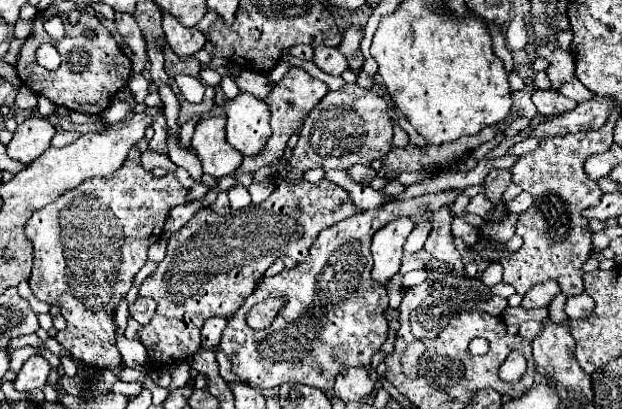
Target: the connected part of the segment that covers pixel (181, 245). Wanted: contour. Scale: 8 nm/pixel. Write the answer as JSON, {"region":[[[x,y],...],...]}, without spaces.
{"region":[[[276,177],[276,187],[270,196],[260,204],[248,205],[242,211],[234,211],[226,217],[220,217],[210,207],[200,209],[182,229],[178,229],[168,241],[168,253],[160,261],[158,269],[142,283],[140,293],[152,297],[158,307],[154,317],[148,325],[140,331],[140,341],[144,343],[150,359],[150,367],[156,365],[170,365],[174,361],[186,359],[200,349],[200,329],[202,323],[210,317],[234,317],[234,311],[242,307],[244,299],[256,289],[258,281],[264,277],[264,271],[276,261],[290,257],[294,263],[302,263],[306,255],[310,255],[310,247],[318,233],[340,219],[352,217],[356,213],[364,213],[360,207],[354,205],[350,193],[324,177],[318,185],[300,179],[298,183],[286,181]]]}

